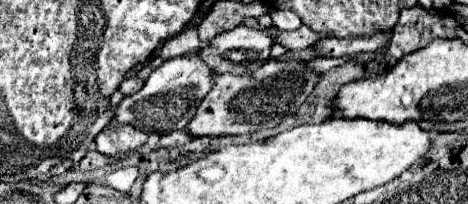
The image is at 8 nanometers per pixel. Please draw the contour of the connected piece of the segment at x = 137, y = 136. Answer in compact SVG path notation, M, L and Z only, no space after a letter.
M117 126L105 128L97 134L95 144L101 154L117 156L121 152L133 152L147 142L147 134L137 130L135 126Z

